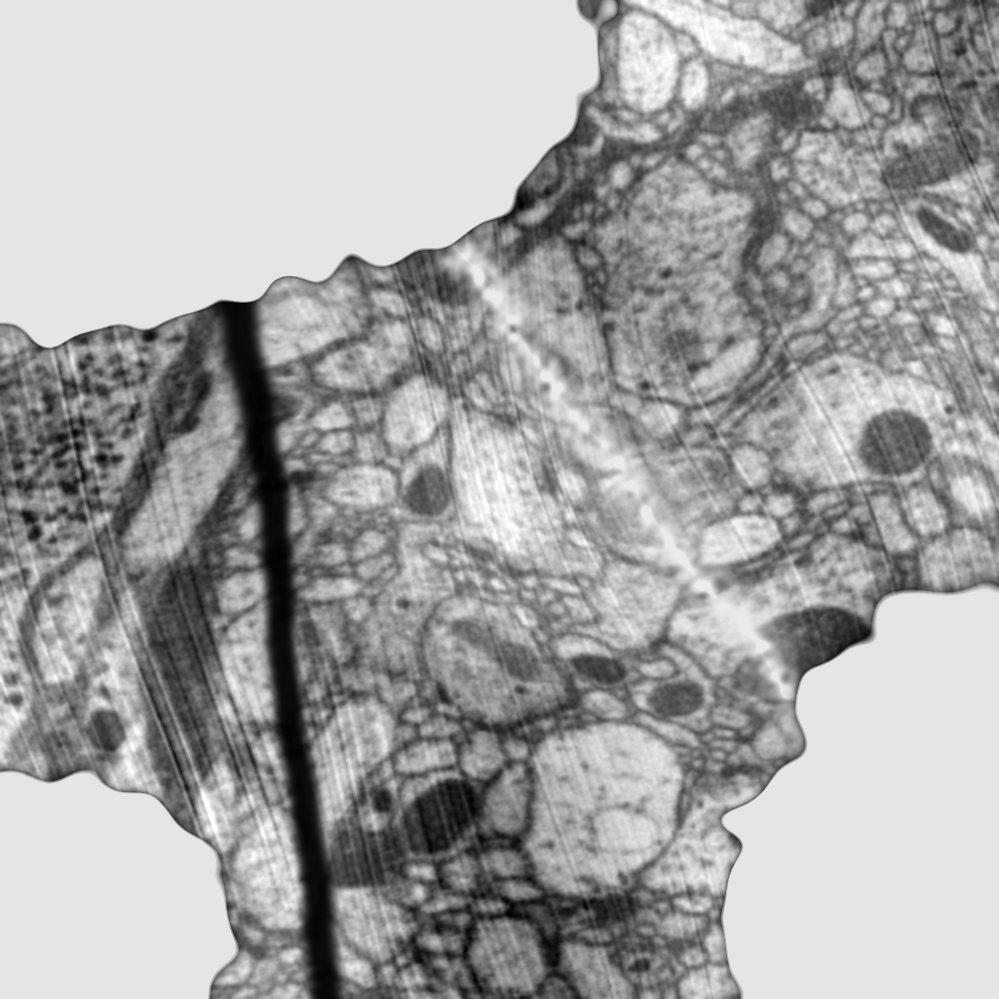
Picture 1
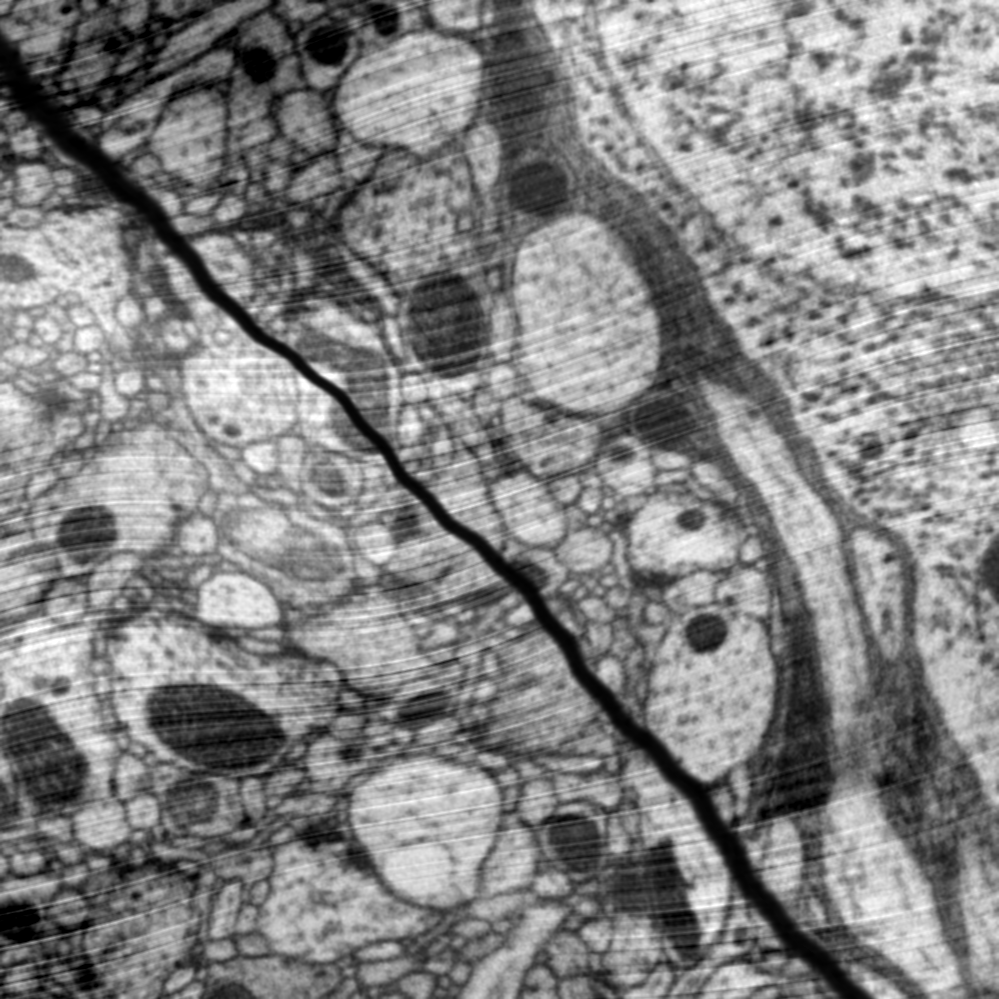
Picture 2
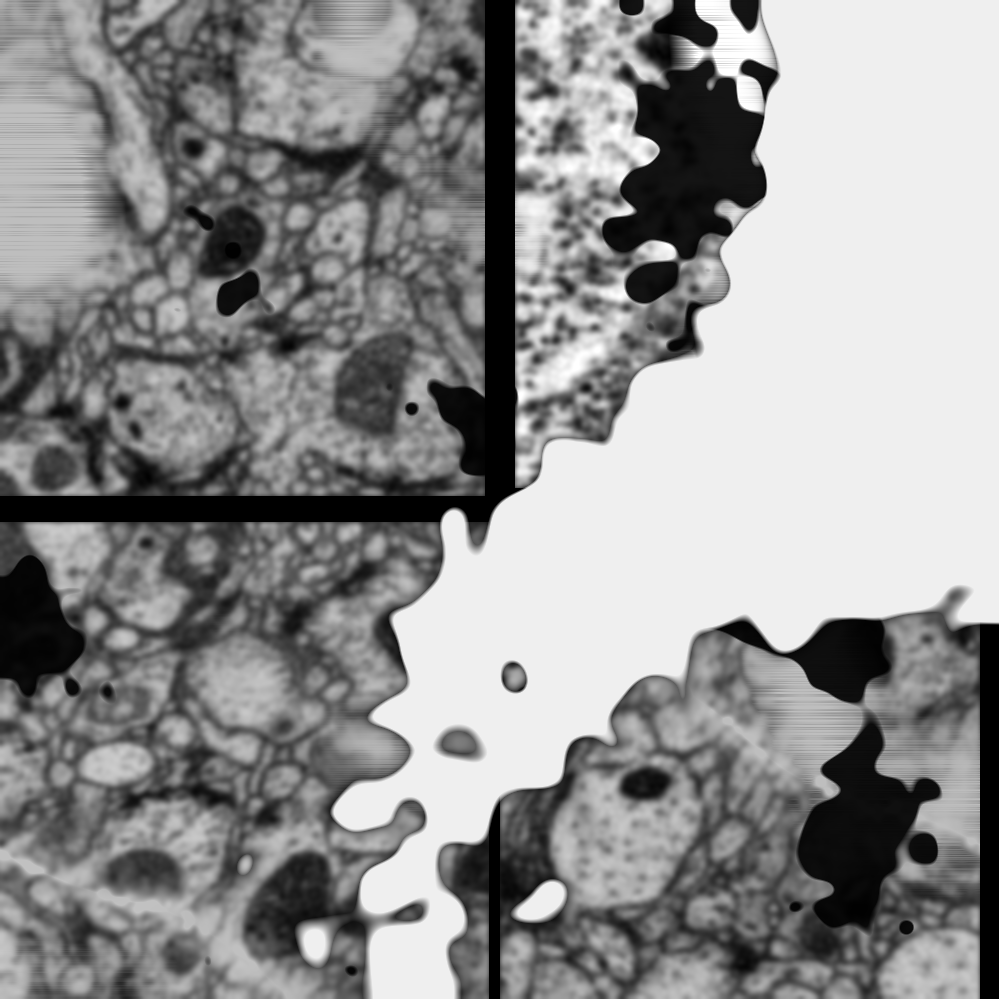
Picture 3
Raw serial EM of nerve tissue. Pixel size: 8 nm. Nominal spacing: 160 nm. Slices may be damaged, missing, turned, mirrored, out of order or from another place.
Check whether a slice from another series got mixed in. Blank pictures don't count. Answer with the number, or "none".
none

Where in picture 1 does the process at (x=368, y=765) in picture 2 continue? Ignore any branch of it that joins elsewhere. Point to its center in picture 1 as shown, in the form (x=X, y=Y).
(x=684, y=700)

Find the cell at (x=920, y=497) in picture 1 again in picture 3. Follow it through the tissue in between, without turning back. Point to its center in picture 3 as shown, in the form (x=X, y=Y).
(x=281, y=781)

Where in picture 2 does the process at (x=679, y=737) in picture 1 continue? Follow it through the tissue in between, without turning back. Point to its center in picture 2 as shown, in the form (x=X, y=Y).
(x=319, y=804)

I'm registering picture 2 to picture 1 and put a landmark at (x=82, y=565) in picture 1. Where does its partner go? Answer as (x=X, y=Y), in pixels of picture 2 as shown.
(x=865, y=513)

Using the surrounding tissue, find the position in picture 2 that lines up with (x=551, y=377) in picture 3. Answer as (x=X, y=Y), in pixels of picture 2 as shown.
(x=827, y=266)

